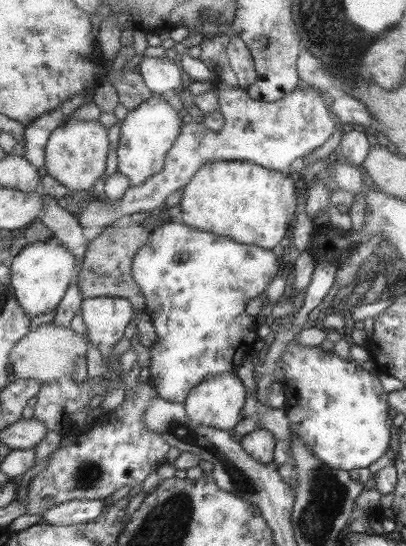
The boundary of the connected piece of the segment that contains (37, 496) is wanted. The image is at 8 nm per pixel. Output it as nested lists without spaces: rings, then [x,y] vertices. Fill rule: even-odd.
[[[140,381],[134,387],[124,391],[123,405],[119,405],[115,411],[109,413],[107,421],[99,419],[101,423],[95,428],[87,426],[81,431],[79,437],[75,438],[70,445],[63,448],[57,448],[49,457],[47,467],[38,475],[35,475],[27,486],[26,514],[40,515],[51,506],[61,504],[69,500],[103,500],[111,495],[119,487],[139,483],[143,481],[153,469],[157,470],[165,460],[167,450],[170,446],[163,441],[161,435],[149,431],[143,425],[143,414],[147,406],[158,397],[156,387],[150,381]]]

